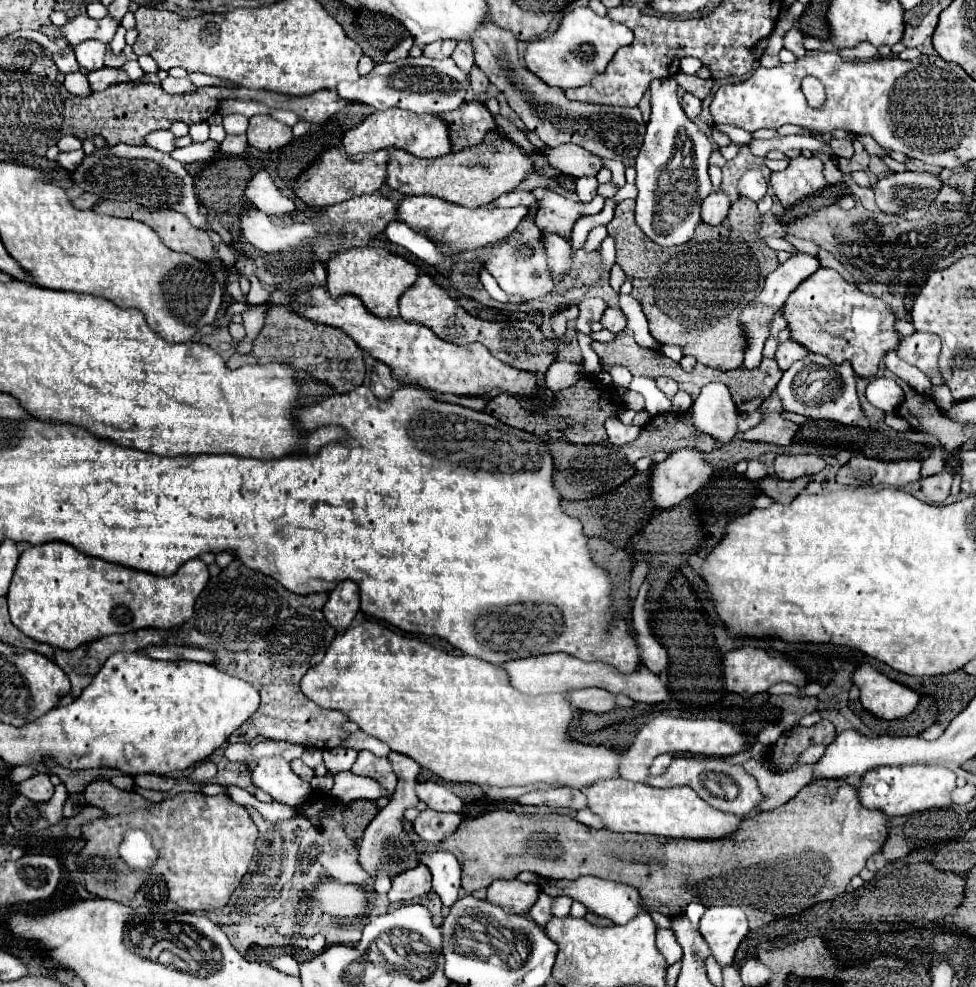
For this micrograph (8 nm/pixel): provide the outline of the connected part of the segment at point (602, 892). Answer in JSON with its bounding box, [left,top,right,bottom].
[518,872,642,924]

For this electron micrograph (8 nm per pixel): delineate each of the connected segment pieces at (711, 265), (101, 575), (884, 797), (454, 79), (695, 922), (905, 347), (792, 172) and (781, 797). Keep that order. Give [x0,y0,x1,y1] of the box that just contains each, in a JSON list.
[[606,198,778,370],[6,542,208,650],[858,764,956,818],[336,56,468,114],[685,902,705,927],[896,332,944,384],[770,156,826,208],[742,758,813,812]]

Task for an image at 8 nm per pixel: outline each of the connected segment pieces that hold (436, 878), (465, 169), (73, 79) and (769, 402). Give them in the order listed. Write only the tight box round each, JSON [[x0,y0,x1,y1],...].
[[418,852,460,908],[386,130,532,208],[64,72,92,96],[742,392,800,446]]

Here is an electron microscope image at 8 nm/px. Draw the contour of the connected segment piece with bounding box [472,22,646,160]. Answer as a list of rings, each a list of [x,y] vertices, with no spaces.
[[[486,22],[478,34],[474,34],[474,56],[476,66],[482,68],[490,82],[504,94],[508,106],[520,116],[524,126],[548,146],[556,148],[562,144],[578,144],[584,150],[614,160],[630,160],[636,158],[640,146],[644,142],[646,122],[642,120],[642,112],[638,108],[628,106],[610,106],[610,104],[584,104],[572,102],[564,96],[564,90],[550,88],[538,76],[524,68],[516,52],[516,36],[504,28],[498,28],[492,22]]]

